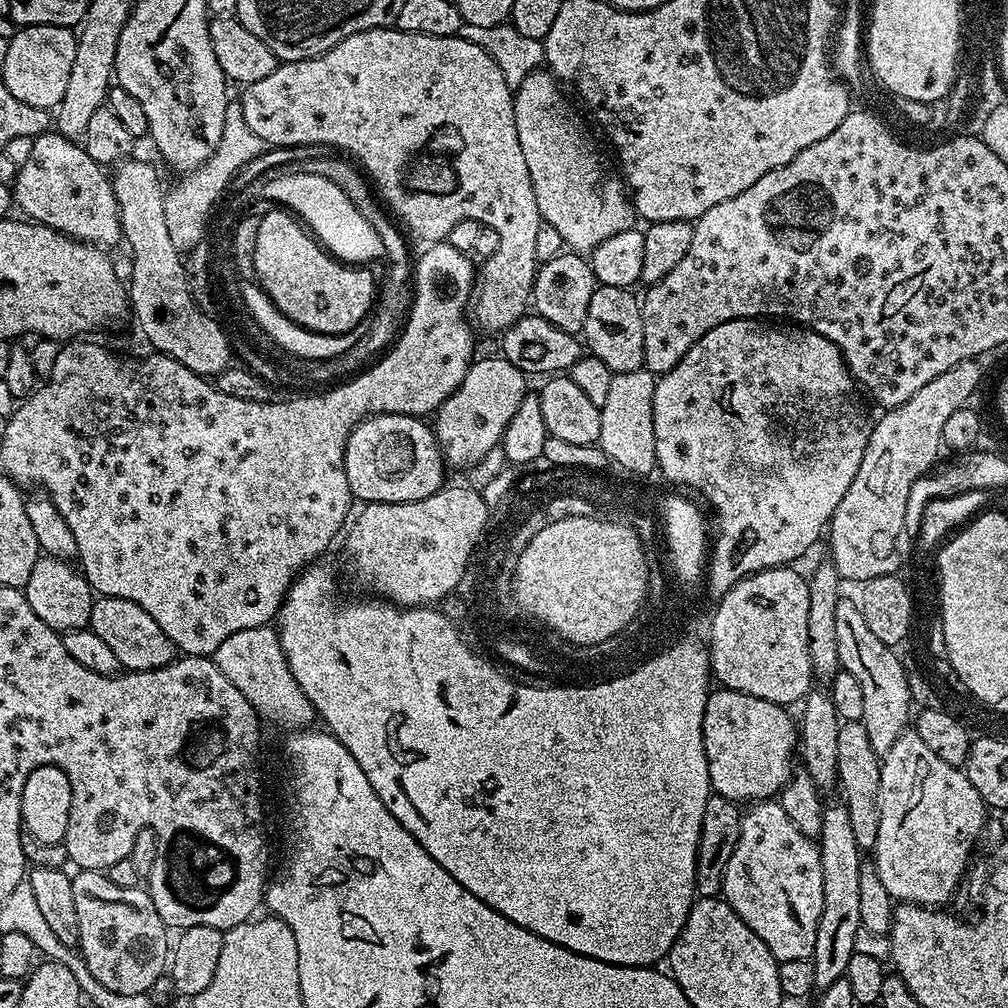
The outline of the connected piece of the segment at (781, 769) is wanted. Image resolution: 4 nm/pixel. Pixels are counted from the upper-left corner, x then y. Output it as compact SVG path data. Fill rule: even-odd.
M723 686L709 691L706 710L702 718L704 753L708 763L708 773L715 795L725 796L737 802L759 802L775 797L780 787L788 781L794 771L792 756L798 752L798 724L783 704L766 702L750 694L735 692Z

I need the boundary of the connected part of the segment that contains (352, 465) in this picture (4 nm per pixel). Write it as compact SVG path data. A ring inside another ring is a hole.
M379 412L376 416L367 416L353 428L350 438L346 442L344 451L344 473L346 482L350 482L350 490L357 501L367 502L370 504L401 504L402 502L418 502L422 498L430 498L439 488L445 487L444 468L446 461L443 452L440 451L440 444L436 441L435 433L431 427L424 425L425 421L418 416L403 416L402 414L390 414L389 412Z

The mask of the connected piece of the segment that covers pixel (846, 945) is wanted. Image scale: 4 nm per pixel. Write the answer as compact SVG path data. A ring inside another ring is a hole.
M843 802L828 804L822 814L822 830L818 837L822 862L822 918L818 918L818 938L814 938L812 965L816 988L830 986L846 974L846 965L856 952L854 938L861 928L861 911L858 910L859 872L862 850L854 842L854 830L850 826L850 814L846 814Z

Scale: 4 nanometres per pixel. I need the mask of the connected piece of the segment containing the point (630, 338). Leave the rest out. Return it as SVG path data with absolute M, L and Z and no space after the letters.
M599 285L586 309L583 343L591 355L602 358L612 373L633 372L644 367L644 339L642 338L641 301L635 291L618 286Z

